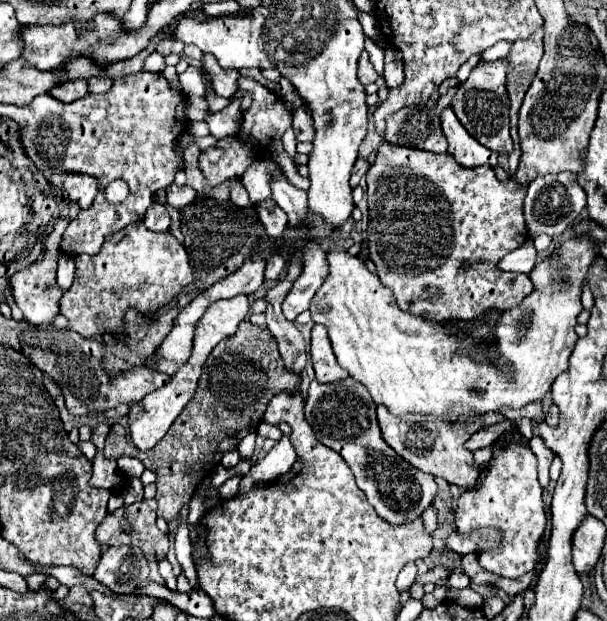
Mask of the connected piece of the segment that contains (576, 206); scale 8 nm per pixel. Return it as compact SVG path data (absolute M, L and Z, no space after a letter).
M560 173L560 175L544 175L536 177L528 185L528 193L524 199L524 219L526 219L526 229L528 233L540 235L546 233L550 237L562 235L566 227L572 225L572 221L580 215L580 211L586 205L586 193L584 189L576 183L572 173Z

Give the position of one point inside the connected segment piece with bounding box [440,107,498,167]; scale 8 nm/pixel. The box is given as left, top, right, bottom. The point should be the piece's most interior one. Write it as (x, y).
(461, 144)

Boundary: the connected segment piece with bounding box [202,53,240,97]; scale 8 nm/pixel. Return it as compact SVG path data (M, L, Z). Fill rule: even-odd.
M208 53L202 57L202 67L208 71L216 95L232 97L238 91L238 87L236 87L236 79L240 77L238 69L224 69L224 67L220 67L216 63L216 59L212 55L208 55Z

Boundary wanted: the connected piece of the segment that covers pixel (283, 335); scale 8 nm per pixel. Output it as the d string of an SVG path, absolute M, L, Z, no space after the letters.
M290 257L290 265L288 271L284 275L284 279L280 279L272 289L266 291L266 323L268 329L272 331L272 335L278 341L278 349L282 355L284 365L288 367L288 371L296 373L300 377L304 365L306 365L306 347L304 347L304 339L302 333L294 327L294 323L288 323L282 315L282 301L286 299L288 291L292 289L296 277L302 273L302 261L298 257Z

